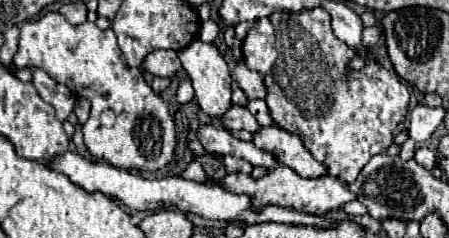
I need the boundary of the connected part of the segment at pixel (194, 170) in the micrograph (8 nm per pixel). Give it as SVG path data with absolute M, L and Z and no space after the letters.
M191 160L191 162L185 166L185 170L183 170L183 174L181 174L181 176L183 176L183 178L187 178L187 180L195 180L195 182L201 182L201 180L209 178L209 176L205 174L203 166L201 166L197 160Z

